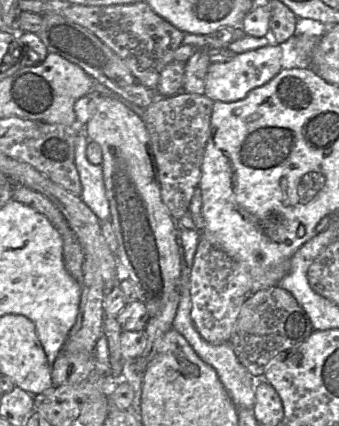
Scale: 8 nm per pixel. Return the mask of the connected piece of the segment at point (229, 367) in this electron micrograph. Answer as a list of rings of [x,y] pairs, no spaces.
[[[177,226],[177,241],[179,244],[179,251],[181,255],[181,277],[179,280],[180,302],[173,322],[173,328],[179,332],[193,348],[199,358],[213,367],[217,375],[226,389],[228,395],[232,399],[237,409],[253,409],[255,404],[255,391],[259,385],[259,380],[256,376],[252,375],[237,358],[230,341],[224,342],[219,345],[213,345],[205,341],[191,319],[191,295],[190,295],[190,275],[191,269],[188,268],[184,261],[184,250],[181,241],[181,229]]]

